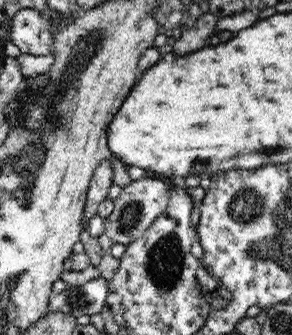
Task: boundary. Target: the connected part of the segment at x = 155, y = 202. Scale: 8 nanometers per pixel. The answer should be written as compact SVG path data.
M142 178L129 183L114 200L113 211L104 217L104 233L111 238L113 244L125 246L143 237L147 229L153 225L153 221L167 208L170 201L170 189L169 185L155 178Z

